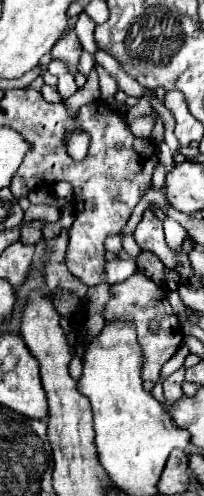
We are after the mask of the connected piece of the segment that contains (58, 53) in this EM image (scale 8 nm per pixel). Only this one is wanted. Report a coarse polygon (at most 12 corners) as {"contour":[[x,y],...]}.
{"contour":[[70,30],[52,48],[52,58],[64,60],[76,74],[82,44]]}

